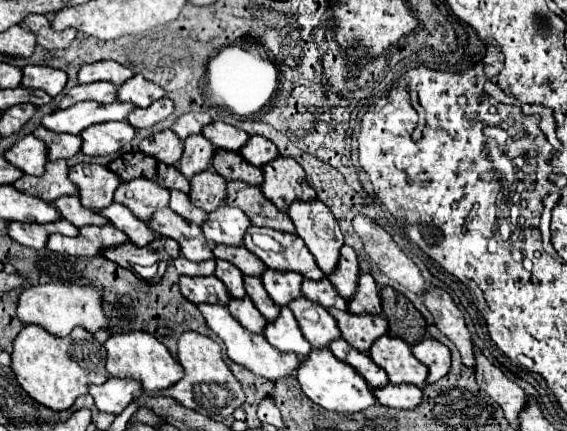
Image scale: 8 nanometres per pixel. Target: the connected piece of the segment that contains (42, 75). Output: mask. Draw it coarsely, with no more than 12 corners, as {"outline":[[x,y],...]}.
{"outline":[[24,66],[22,86],[56,96],[66,72],[50,66]]}

